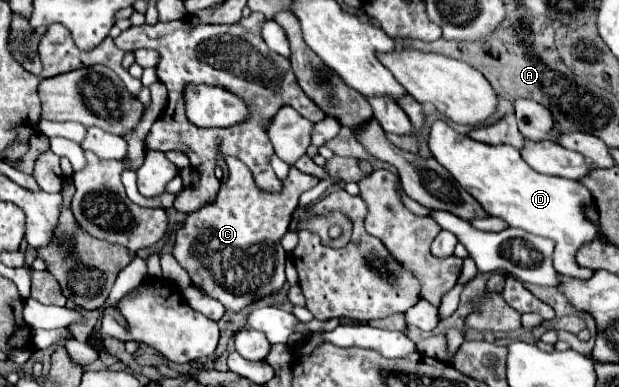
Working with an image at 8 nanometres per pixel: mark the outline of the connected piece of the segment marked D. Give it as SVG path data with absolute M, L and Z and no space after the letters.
M442 119L434 121L430 127L428 149L488 215L504 219L510 227L554 239L554 269L566 277L580 279L580 265L574 261L574 255L580 245L598 237L596 225L582 215L584 203L592 203L592 195L586 187L578 181L536 173L532 167L526 167L518 149L510 145L478 143L468 135L456 133Z

